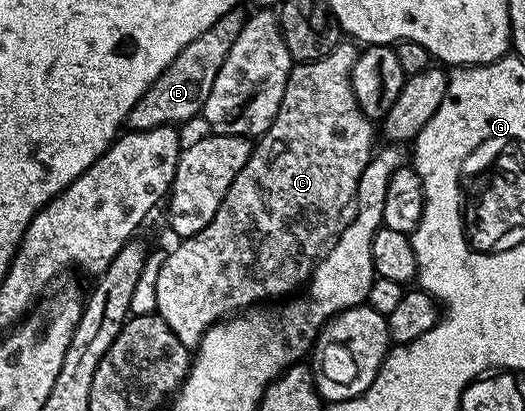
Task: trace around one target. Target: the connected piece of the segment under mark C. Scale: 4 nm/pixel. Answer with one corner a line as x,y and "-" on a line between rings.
342,41
337,44
335,49
331,49
331,53
327,53
323,57
319,57
318,59
310,59
308,61
301,61
294,66
293,70
289,73
289,80
287,81
287,85
285,86
285,92
283,93
283,101
279,105
279,113
275,113
275,117
271,121
271,125
265,130
265,134
260,136
256,140
255,146
253,148
253,156
249,158
247,161
247,165
243,165
243,169
239,169
239,173
235,177
235,181
231,181
231,189
227,189
227,197
223,197
223,201
219,205
219,209
215,213
215,217
211,217
211,221
205,228
202,229
199,233
195,233
191,237
187,237
186,239
181,239
178,242
178,247
171,250
166,254
165,260
163,261
163,269
159,269
159,281
157,283
157,290
155,301
157,302
157,310
156,314
161,315
163,321
167,323
174,331
175,335
179,337
179,341
183,343
187,348
195,349
201,343
201,338
207,333
207,329
213,326
214,323
220,323
226,317
232,316
234,313
240,312
242,309
248,308
250,305
257,305
260,299
273,299
276,295
285,295
288,296
290,293
288,291
293,291
297,286
308,284
309,276
312,275
314,266
319,258
319,256
326,250
327,244
340,232
343,223
341,219
341,210
344,209
345,206
352,204
357,197
357,186
359,185
359,177
363,177
363,169
367,169
367,165
369,164
370,159
373,158
375,154
375,146
373,147
373,127
374,124
369,120
366,115
363,113
363,109
359,109
359,101
355,101
355,93
351,89
351,69
355,65
355,61
357,60
357,56
359,54
359,47
356,42
353,41

